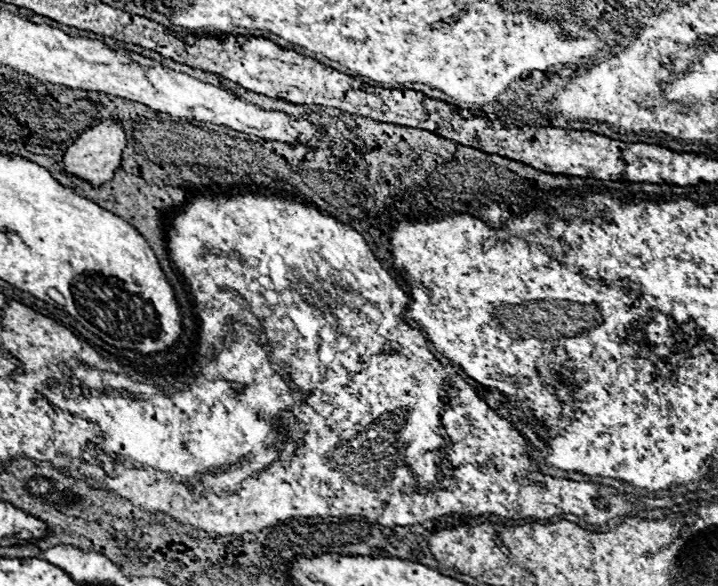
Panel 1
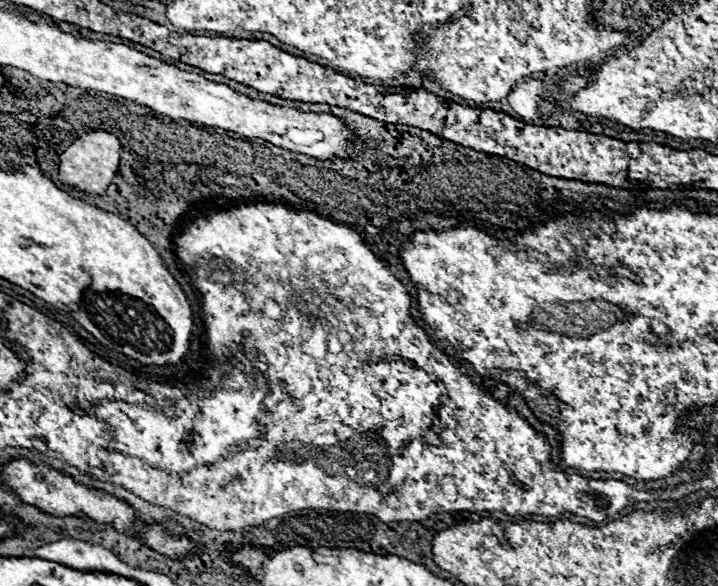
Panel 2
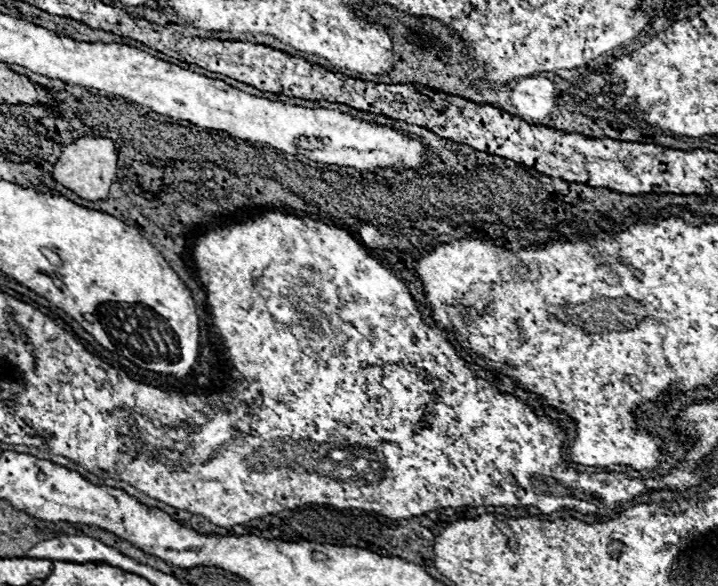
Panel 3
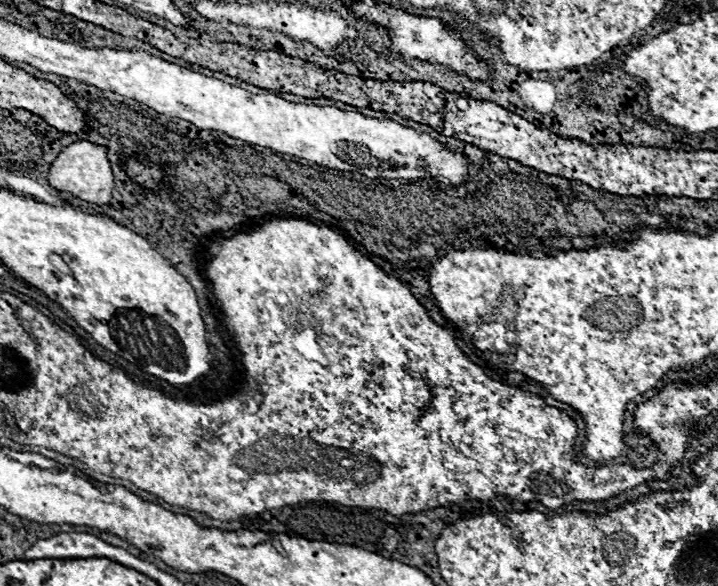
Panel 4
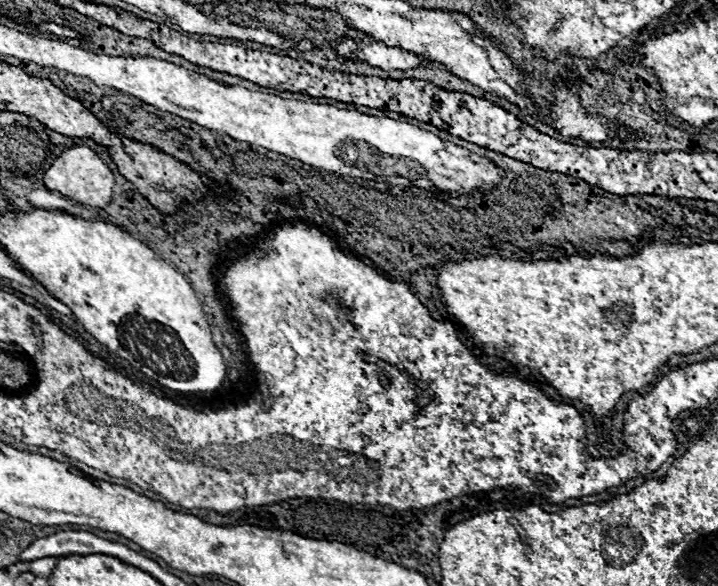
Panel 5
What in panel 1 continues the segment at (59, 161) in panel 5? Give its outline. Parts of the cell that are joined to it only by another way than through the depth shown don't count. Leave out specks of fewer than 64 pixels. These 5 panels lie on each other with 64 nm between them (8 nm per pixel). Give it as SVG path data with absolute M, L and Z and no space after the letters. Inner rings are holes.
M104 118L94 128L80 134L80 138L66 150L64 168L82 180L92 180L92 184L104 184L114 176L114 170L120 166L122 150L126 148L126 130L120 118Z

